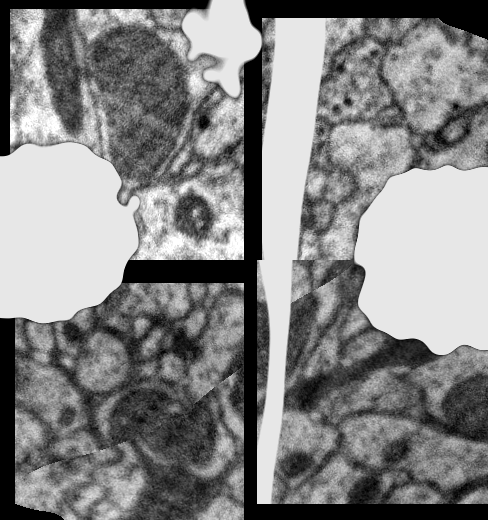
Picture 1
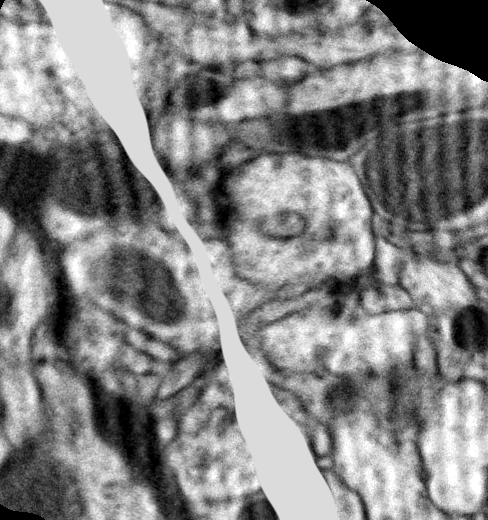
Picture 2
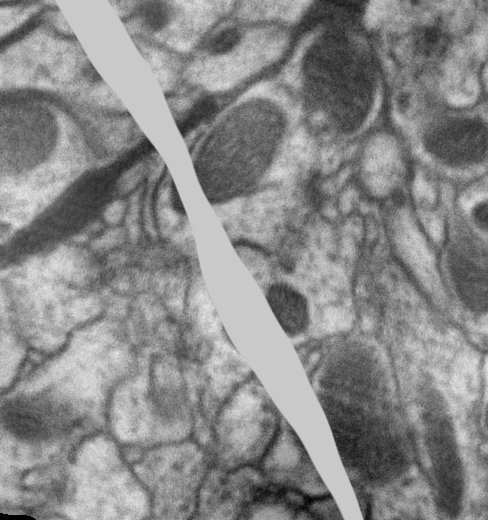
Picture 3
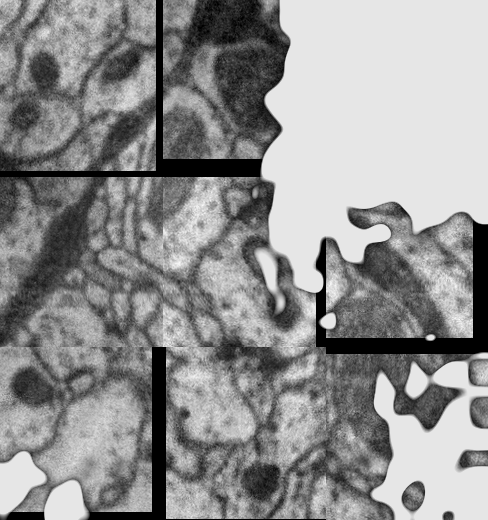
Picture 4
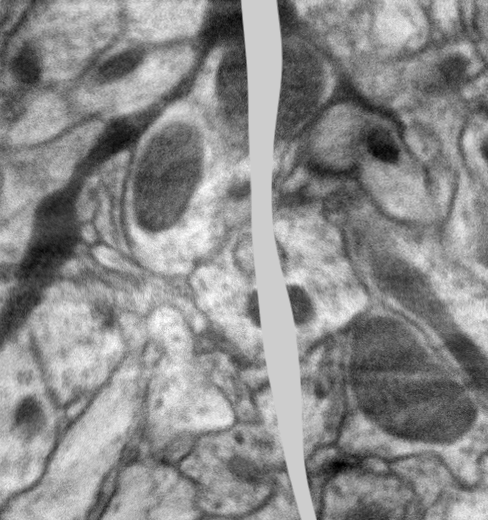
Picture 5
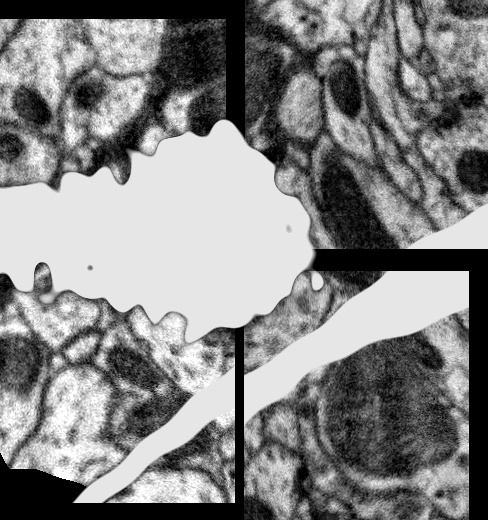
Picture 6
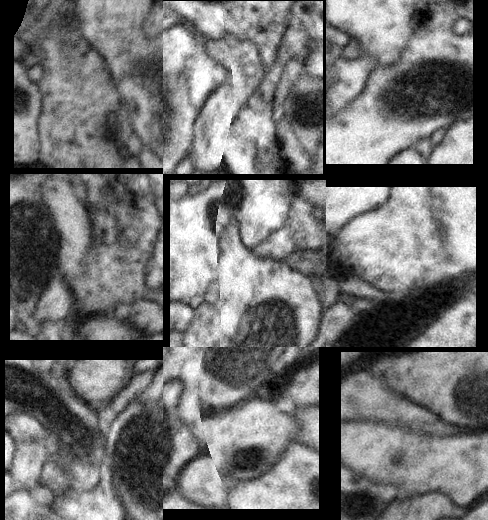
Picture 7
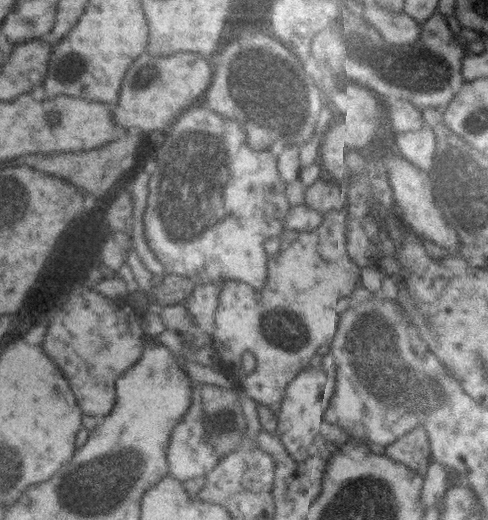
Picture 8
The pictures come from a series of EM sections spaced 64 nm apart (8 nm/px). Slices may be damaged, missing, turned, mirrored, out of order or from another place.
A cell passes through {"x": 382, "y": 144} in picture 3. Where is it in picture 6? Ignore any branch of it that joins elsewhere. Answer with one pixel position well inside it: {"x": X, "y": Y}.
{"x": 301, "y": 107}

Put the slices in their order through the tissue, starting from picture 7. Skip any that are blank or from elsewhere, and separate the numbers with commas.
7, 8, 3, 1, 5, 4, 2, 6

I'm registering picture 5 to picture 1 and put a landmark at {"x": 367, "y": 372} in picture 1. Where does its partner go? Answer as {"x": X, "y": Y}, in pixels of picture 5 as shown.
{"x": 75, "y": 173}

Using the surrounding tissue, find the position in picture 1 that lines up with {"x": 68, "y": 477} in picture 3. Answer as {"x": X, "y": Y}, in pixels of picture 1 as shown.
{"x": 461, "y": 90}

